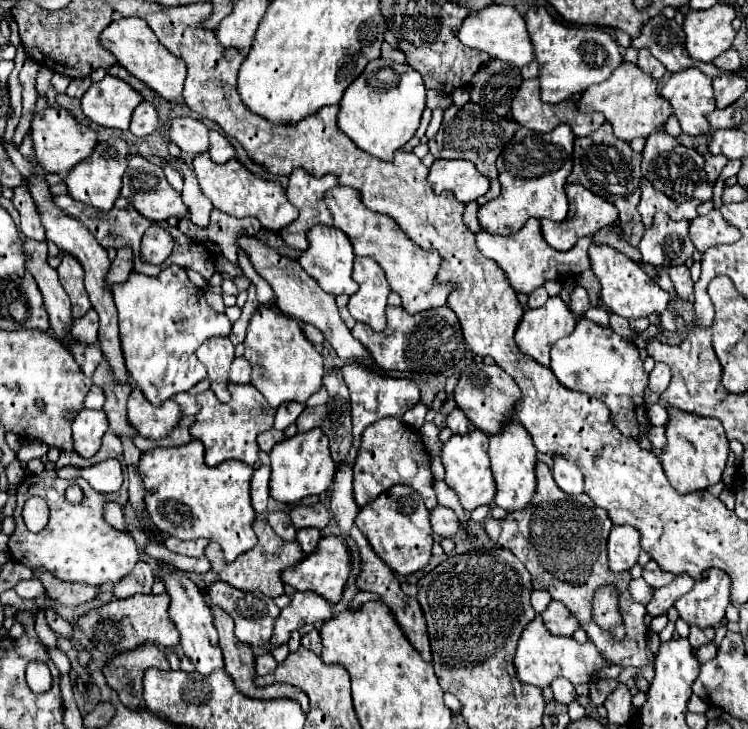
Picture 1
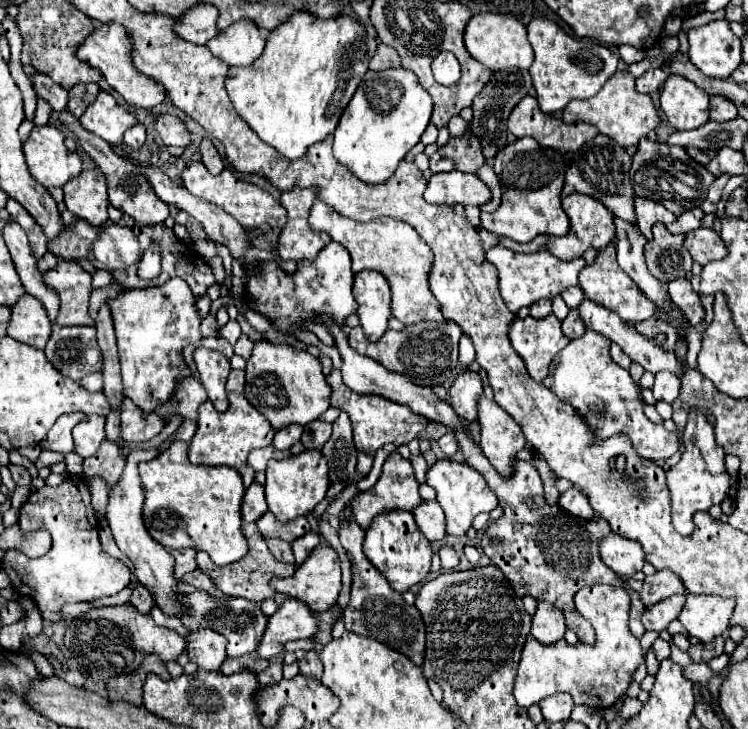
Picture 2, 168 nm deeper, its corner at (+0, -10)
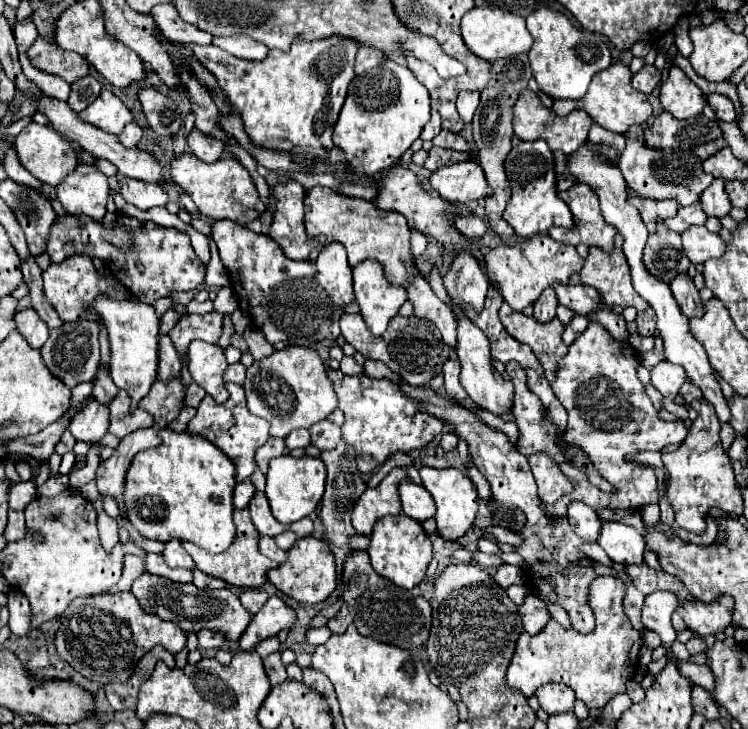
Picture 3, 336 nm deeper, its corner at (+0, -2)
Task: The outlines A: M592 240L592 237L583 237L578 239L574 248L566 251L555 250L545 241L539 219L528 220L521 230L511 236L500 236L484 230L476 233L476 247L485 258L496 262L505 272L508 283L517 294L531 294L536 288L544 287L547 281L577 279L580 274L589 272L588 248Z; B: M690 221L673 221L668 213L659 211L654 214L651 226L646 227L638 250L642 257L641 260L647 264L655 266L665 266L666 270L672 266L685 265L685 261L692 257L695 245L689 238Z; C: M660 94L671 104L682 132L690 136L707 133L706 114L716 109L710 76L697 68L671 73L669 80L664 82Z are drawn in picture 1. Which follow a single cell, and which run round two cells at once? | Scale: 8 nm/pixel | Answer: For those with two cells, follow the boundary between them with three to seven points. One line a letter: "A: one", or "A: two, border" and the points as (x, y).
A: one
B: one
C: one

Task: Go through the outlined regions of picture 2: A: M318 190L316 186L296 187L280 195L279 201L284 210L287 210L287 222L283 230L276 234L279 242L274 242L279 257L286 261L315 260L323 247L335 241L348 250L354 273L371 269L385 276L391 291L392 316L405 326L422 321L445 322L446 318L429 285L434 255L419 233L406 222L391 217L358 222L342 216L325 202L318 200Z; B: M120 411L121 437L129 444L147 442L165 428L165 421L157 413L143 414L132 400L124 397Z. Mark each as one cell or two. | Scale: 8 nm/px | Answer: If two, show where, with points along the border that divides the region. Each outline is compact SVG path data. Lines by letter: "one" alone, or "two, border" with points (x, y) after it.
A: two, border (317, 200), (311, 205), (307, 221), (312, 228), (325, 232), (332, 240)
B: one

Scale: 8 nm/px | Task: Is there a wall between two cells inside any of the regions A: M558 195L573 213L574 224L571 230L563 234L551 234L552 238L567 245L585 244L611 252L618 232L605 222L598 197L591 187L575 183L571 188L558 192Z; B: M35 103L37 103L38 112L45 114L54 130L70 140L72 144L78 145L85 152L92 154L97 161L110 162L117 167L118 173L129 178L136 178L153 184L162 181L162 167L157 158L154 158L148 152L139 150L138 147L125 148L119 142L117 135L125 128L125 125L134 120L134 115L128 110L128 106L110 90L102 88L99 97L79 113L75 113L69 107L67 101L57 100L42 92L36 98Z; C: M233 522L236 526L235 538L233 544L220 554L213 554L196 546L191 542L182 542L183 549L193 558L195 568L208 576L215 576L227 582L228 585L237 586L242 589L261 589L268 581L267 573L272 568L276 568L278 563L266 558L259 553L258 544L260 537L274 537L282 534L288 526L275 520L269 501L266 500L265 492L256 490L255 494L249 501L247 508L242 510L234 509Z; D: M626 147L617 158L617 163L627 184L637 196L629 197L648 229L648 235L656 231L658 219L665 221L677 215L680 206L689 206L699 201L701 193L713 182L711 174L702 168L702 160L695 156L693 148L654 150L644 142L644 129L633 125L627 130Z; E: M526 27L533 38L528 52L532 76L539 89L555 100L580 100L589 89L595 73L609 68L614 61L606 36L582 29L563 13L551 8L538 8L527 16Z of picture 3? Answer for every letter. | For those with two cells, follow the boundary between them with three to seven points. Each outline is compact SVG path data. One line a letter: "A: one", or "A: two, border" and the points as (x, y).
A: one
B: two, border (78, 113), (77, 115), (83, 121), (87, 121), (108, 133), (116, 135)
C: two, border (247, 508), (256, 532), (260, 536)
D: two, border (637, 196), (655, 199), (672, 197), (680, 205)
E: one

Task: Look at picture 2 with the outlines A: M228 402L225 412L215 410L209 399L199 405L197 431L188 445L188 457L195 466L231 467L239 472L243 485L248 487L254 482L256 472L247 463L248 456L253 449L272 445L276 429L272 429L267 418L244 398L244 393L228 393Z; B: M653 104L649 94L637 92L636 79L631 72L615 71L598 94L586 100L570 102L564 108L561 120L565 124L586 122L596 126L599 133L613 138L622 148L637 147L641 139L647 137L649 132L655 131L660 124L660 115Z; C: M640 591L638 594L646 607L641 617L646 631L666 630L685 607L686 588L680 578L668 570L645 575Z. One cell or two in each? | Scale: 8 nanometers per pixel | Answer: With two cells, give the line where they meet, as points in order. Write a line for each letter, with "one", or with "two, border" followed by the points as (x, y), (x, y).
A: one
B: one
C: two, border (685, 594), (671, 595), (646, 607)

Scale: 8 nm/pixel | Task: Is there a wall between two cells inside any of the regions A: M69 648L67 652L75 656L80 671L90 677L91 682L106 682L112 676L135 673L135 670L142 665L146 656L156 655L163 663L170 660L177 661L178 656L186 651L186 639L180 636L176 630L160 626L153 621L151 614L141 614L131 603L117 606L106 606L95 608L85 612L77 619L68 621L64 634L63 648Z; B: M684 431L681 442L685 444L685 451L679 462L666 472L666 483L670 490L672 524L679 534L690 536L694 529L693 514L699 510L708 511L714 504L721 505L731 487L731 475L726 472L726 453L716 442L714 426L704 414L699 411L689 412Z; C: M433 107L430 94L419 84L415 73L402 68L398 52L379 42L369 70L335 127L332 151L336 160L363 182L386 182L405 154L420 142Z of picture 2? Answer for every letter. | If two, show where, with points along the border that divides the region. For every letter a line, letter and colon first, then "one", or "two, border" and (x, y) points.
A: one
B: one
C: two, border (401, 67), (380, 70), (369, 69)

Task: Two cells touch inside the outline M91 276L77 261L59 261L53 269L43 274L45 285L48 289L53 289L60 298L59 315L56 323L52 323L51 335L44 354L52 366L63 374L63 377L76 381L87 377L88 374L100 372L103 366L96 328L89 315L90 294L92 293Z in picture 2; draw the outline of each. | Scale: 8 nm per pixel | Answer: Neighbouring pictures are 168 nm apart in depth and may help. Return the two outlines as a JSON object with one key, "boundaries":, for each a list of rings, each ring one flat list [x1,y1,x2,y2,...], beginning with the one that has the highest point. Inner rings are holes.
{"boundaries":[[[59,261,53,269,43,274,43,282,60,298,59,327,92,326,89,315,91,274,83,270,77,261]],[[52,323,44,354,63,377,76,381,100,372,103,366,94,325,59,327]]]}

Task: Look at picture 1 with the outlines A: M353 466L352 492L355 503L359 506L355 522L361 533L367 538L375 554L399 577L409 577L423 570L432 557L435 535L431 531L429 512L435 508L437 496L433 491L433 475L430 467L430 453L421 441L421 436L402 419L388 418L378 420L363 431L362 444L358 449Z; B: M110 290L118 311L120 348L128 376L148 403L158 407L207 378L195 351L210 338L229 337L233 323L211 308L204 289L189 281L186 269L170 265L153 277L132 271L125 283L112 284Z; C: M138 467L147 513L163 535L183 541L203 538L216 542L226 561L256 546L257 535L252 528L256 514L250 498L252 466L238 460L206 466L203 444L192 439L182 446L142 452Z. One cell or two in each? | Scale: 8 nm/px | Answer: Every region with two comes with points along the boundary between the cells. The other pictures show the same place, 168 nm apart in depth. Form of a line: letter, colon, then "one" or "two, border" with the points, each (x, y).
A: two, border (359, 508), (365, 506), (391, 486), (403, 484), (418, 493), (424, 506), (429, 511)
B: one
C: one

